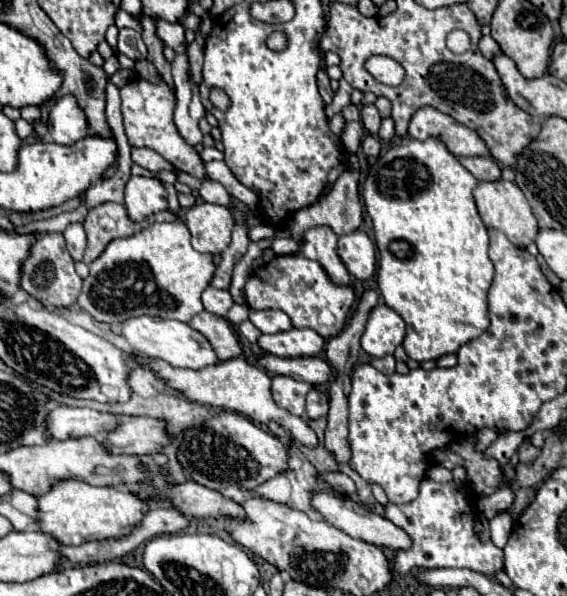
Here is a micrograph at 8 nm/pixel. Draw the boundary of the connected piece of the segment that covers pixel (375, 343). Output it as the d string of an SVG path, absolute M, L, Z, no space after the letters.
M379 303L371 313L361 337L361 347L373 359L393 355L395 349L405 339L405 321L389 309L385 303Z

